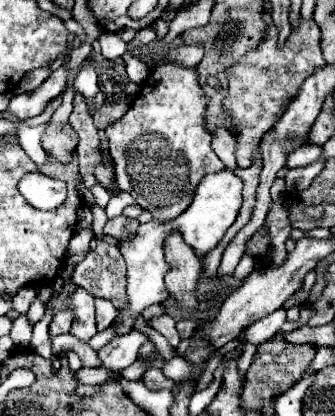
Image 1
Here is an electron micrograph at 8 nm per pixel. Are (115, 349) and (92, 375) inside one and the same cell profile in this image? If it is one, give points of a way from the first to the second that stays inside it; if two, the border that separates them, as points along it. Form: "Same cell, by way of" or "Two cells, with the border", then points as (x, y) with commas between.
Two cells, with the border (100, 367), (105, 368), (107, 371), (121, 372)

